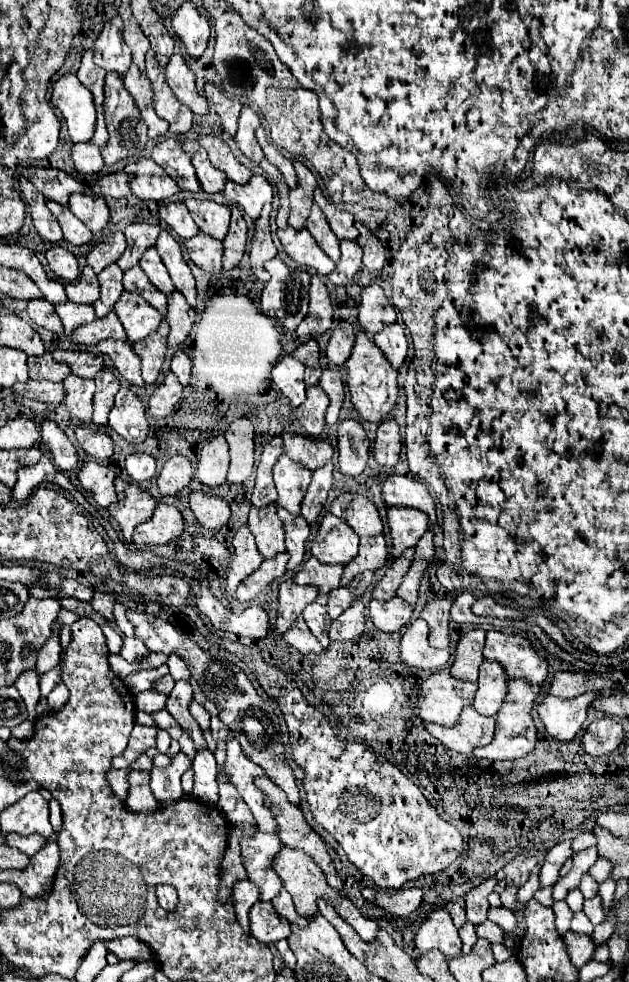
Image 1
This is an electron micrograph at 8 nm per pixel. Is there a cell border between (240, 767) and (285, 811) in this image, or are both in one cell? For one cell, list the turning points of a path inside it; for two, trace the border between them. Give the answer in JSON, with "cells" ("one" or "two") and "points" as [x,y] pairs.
{"cells":"two","points":[[265,774],[254,777],[253,782],[264,793],[265,806],[272,812],[277,823],[277,833]]}

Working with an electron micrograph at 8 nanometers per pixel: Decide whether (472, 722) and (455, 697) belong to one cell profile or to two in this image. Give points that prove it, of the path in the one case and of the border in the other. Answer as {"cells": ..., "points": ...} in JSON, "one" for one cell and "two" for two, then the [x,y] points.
{"cells":"two","points":[[423,722],[430,722],[445,726],[454,726],[457,723],[458,717],[460,716],[462,709],[465,709],[467,706],[472,706]]}

